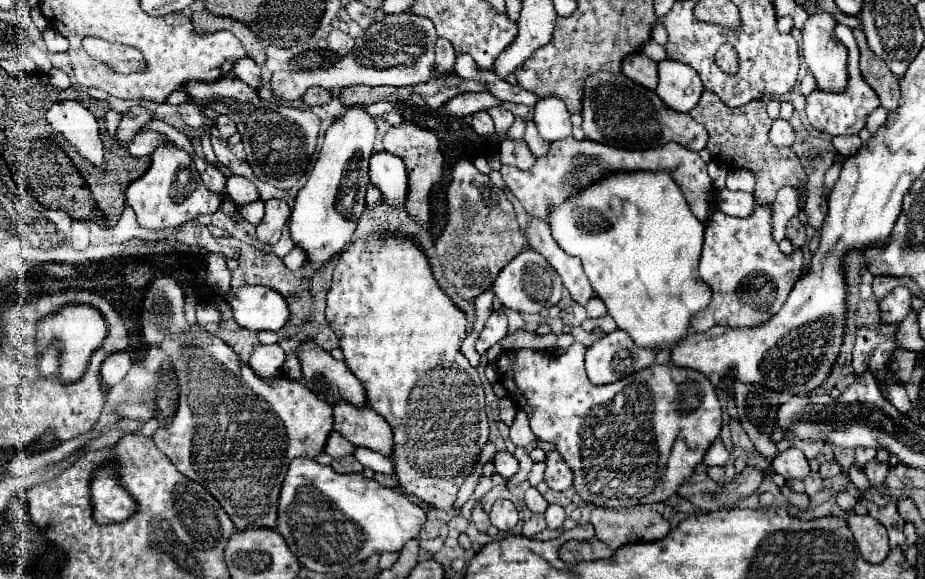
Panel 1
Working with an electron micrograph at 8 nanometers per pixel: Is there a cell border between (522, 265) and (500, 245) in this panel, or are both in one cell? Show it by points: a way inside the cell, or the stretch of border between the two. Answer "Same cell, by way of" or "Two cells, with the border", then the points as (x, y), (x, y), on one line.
Two cells, with the border (492, 290), (492, 285), (501, 273), (501, 270), (527, 248)

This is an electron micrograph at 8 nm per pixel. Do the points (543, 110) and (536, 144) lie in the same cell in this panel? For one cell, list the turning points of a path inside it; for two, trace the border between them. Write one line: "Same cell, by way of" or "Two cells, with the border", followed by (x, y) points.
Two cells, with the border (532, 120), (535, 123), (535, 126), (537, 127), (537, 130), (539, 131), (541, 138), (544, 138), (545, 142), (550, 143)

